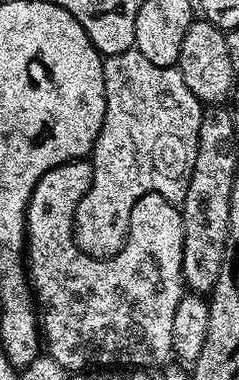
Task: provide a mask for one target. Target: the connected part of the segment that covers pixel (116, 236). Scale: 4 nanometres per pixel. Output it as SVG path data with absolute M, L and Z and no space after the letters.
M135 49L104 59L104 92L106 113L90 156L92 184L90 189L86 189L82 201L78 201L72 226L77 245L94 259L110 259L124 248L129 238L132 210L143 195L161 195L174 204L183 204L194 161L198 157L198 129L205 112L200 99L186 89L179 66L154 65L154 61L146 61L146 57Z

